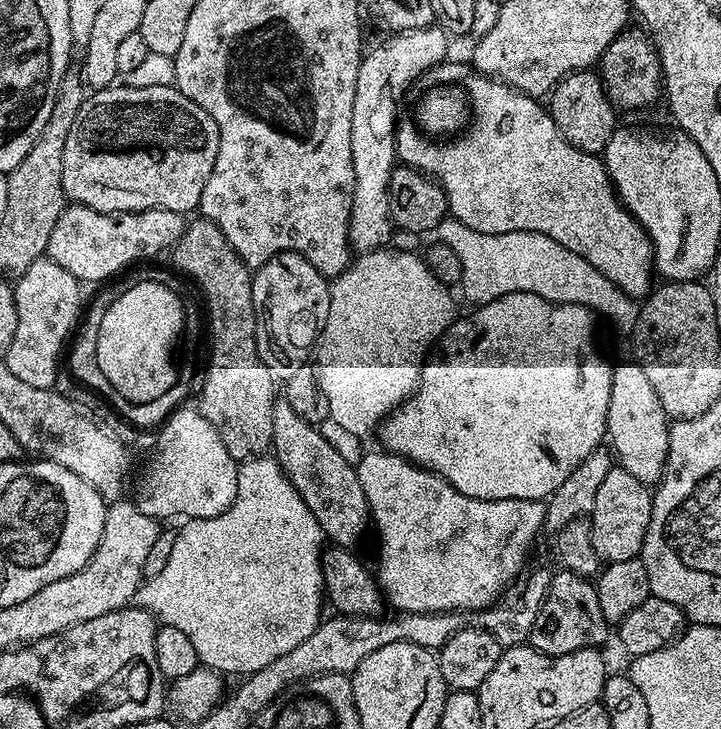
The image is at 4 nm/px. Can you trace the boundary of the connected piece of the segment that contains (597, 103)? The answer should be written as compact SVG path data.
M592 70L572 72L569 76L565 76L552 89L546 107L551 112L556 129L560 131L562 138L566 138L570 146L583 152L603 153L604 147L610 142L610 138L618 127L617 109L613 108L606 94L604 81Z

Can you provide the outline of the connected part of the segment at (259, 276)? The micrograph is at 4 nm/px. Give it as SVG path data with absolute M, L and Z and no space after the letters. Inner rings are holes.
M280 252L255 269L252 278L252 305L256 319L256 349L260 360L277 381L287 382L298 366L309 363L326 314L330 314L329 281L297 252Z

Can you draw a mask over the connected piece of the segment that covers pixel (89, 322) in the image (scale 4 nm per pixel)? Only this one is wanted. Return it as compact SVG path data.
M117 279L115 282L101 287L104 289L93 298L92 305L90 305L89 308L87 305L86 311L79 321L78 331L75 333L74 339L70 344L70 348L73 348L73 352L70 353L71 351L69 351L67 353L66 360L67 363L68 360L72 363L72 369L70 369L71 375L75 377L83 387L99 394L105 401L108 399L109 402L125 416L121 417L123 417L129 425L135 426L135 424L137 424L140 428L153 428L153 430L156 430L164 424L165 420L171 416L177 408L181 407L181 405L187 401L184 399L188 396L188 388L184 385L184 382L178 382L174 386L170 386L170 390L166 390L166 394L162 394L162 398L152 400L148 404L135 404L133 400L127 400L125 396L118 394L118 390L114 390L114 386L110 386L110 378L106 378L106 374L102 374L102 366L98 366L98 362L96 361L95 351L98 346L98 326L102 326L102 318L106 318L106 310L110 310L110 306L127 290L129 285L127 279L119 280L120 279Z

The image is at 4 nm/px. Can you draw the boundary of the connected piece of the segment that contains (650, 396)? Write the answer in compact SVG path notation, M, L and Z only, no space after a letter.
M635 362L616 364L612 369L610 406L608 407L607 443L618 461L619 467L634 474L638 482L649 486L659 484L664 476L664 463L668 457L670 418L646 378L646 368Z

